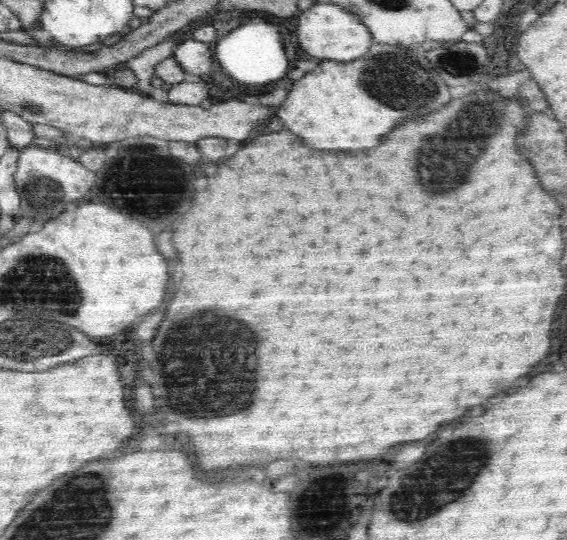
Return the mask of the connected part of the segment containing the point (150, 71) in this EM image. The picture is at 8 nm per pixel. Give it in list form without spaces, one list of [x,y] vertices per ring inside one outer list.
[[[167,39],[161,41],[157,45],[143,50],[139,55],[132,57],[126,61],[129,69],[137,77],[137,89],[147,97],[165,100],[165,93],[161,88],[155,88],[151,84],[151,79],[154,77],[154,69],[161,61],[174,55],[174,49],[180,42]]]

